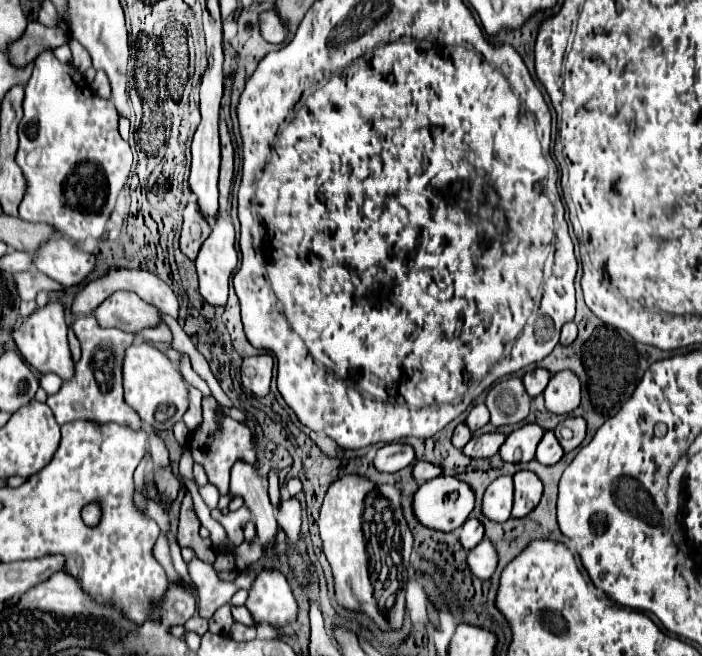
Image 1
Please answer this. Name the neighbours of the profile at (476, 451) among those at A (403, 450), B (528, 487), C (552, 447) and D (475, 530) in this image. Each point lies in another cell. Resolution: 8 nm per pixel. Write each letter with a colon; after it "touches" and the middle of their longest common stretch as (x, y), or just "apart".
A: apart
B: apart
C: apart
D: apart

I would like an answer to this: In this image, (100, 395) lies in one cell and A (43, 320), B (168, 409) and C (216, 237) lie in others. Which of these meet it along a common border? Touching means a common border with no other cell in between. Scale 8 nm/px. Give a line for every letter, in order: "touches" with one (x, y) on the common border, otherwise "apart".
A: touches (73, 375)
B: touches (123, 389)
C: apart

